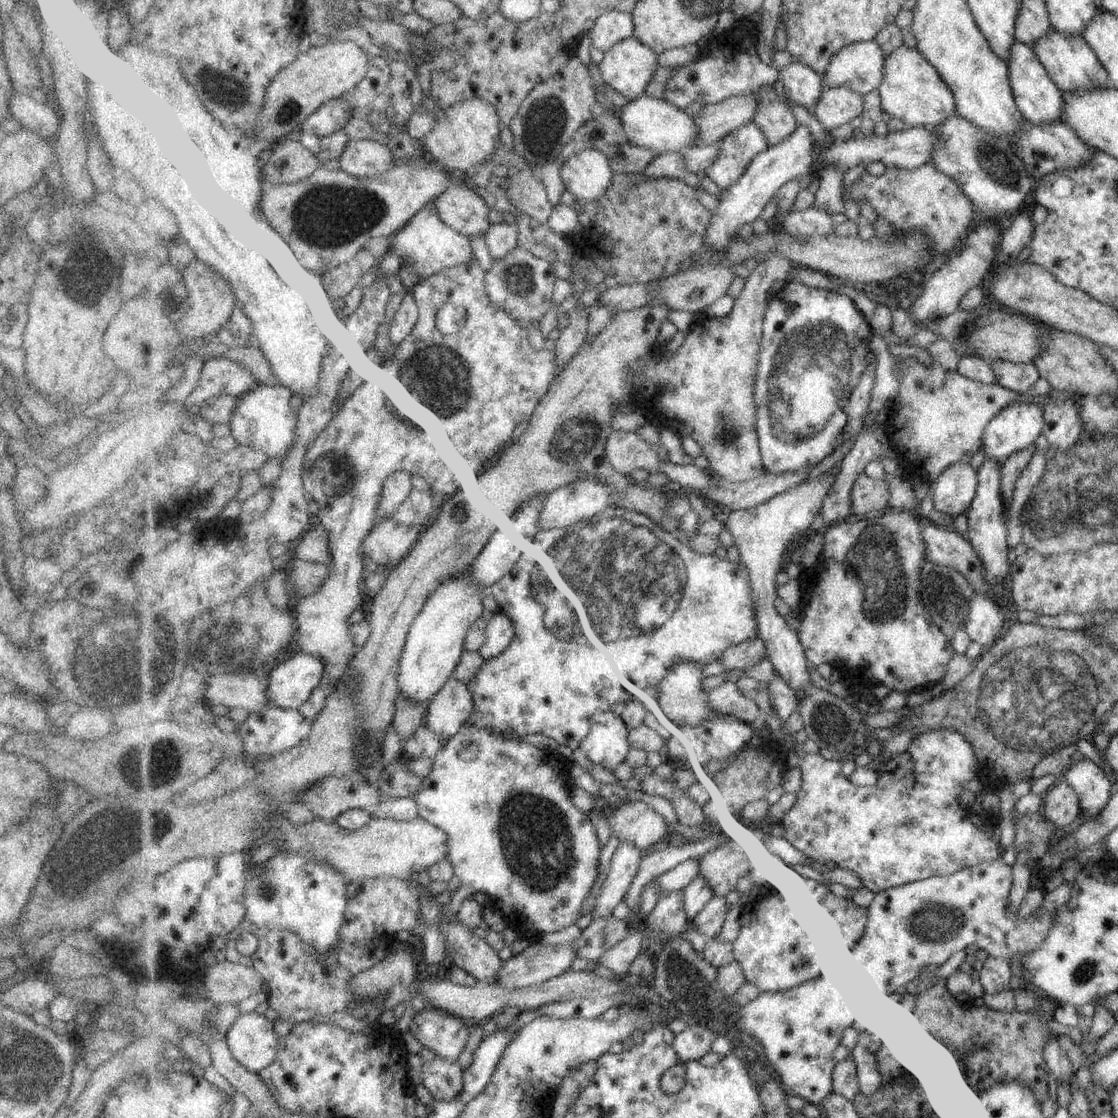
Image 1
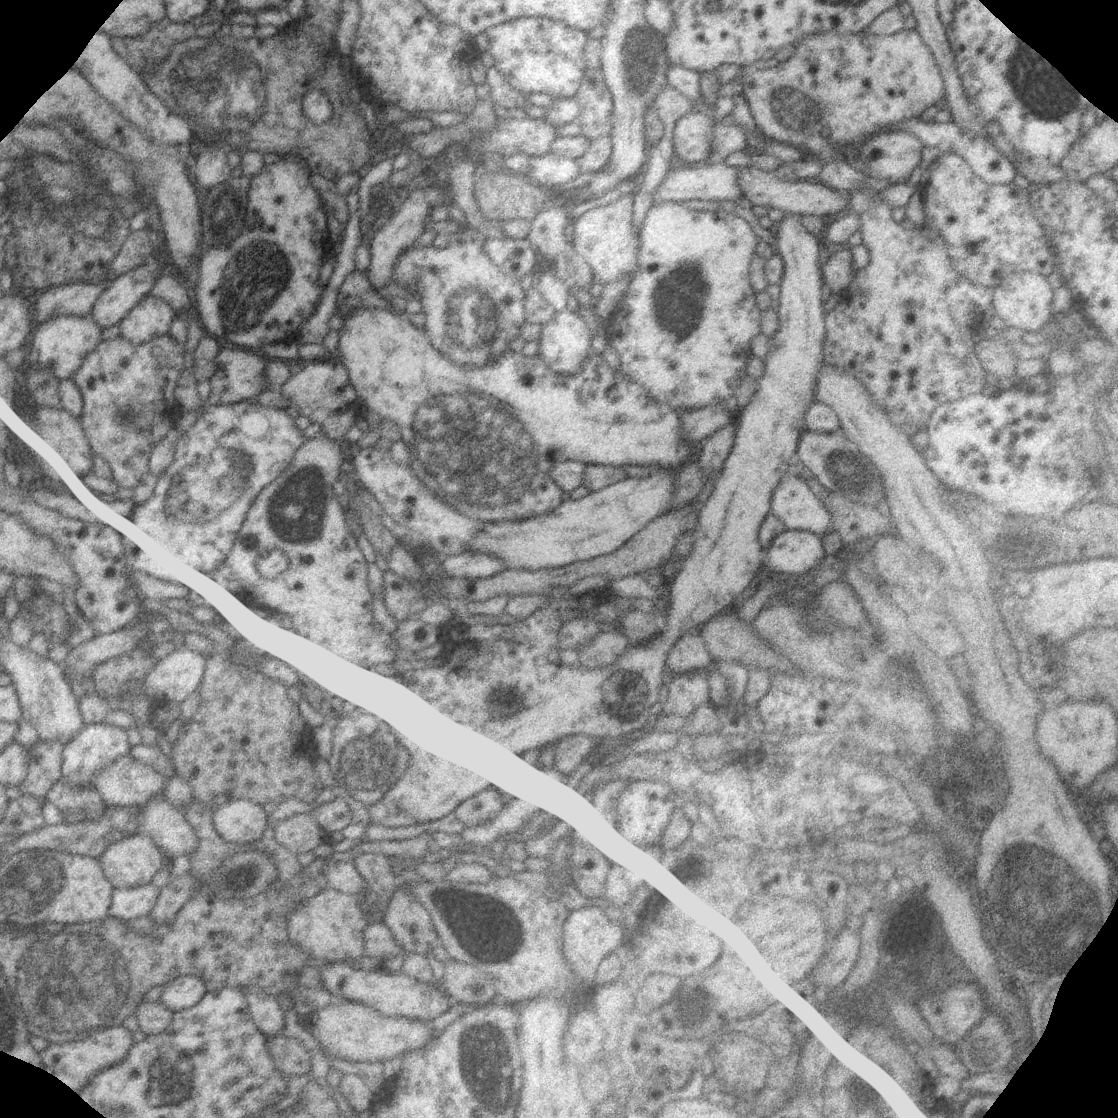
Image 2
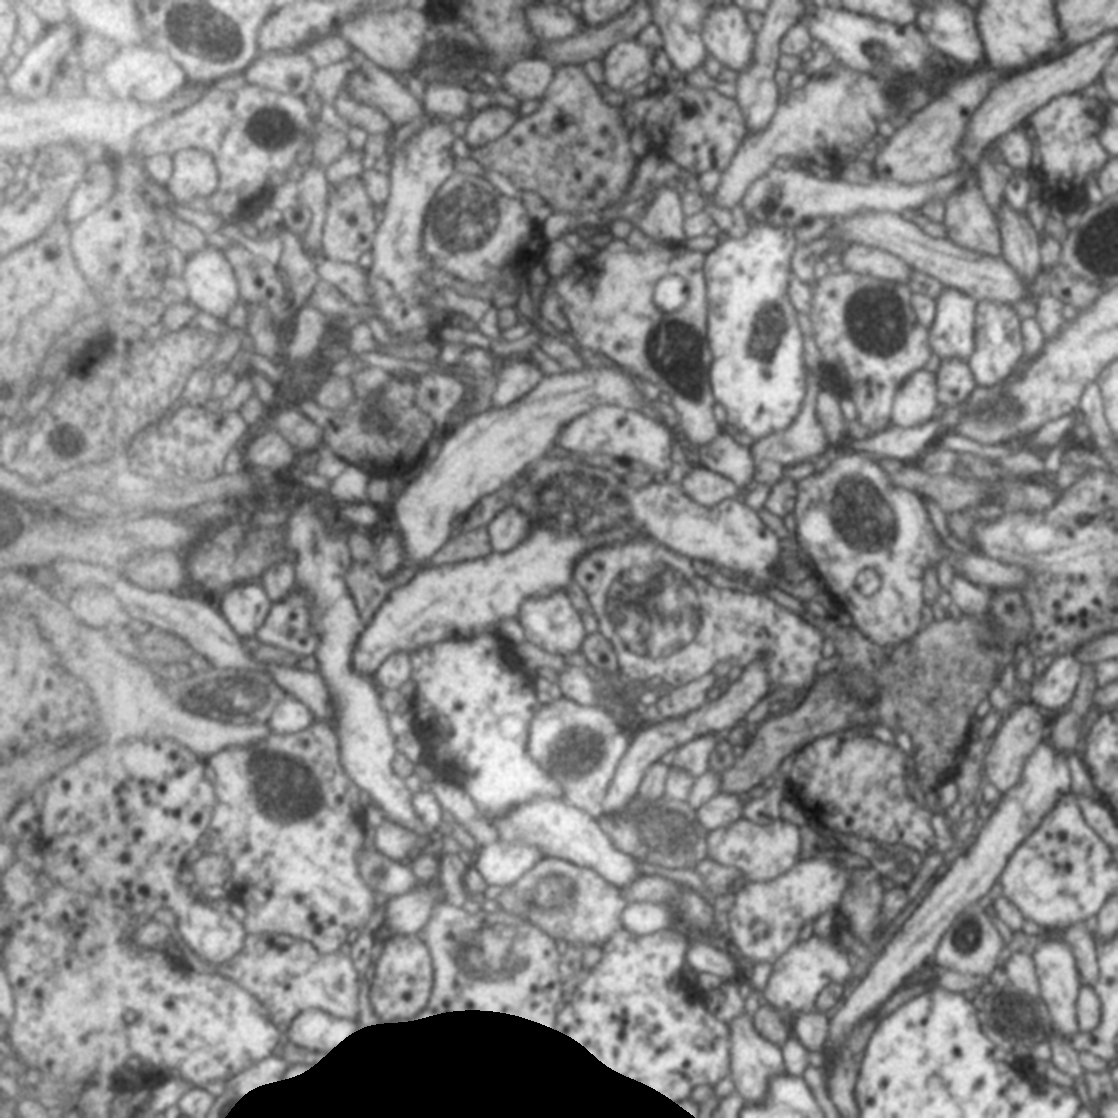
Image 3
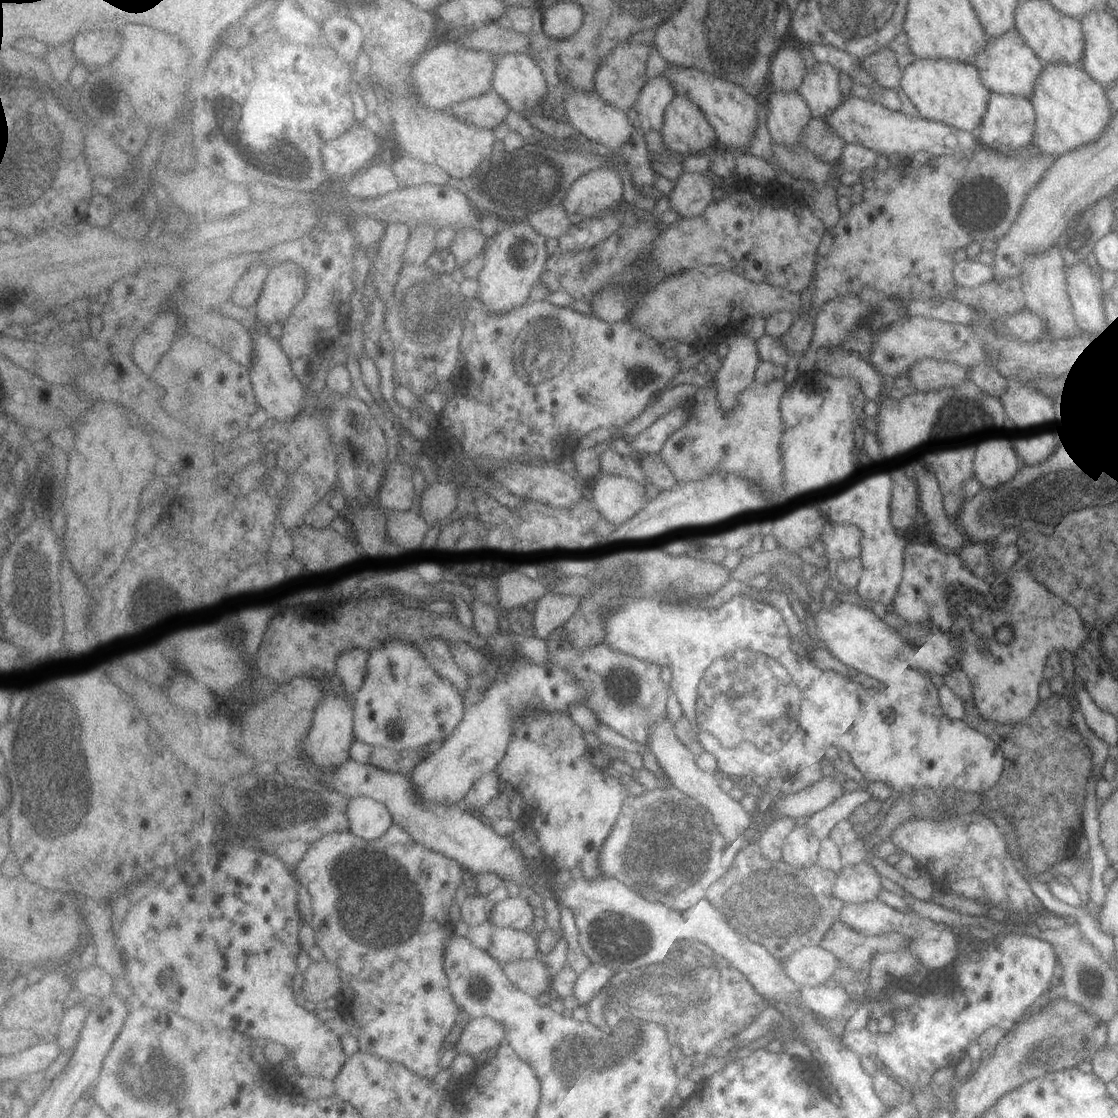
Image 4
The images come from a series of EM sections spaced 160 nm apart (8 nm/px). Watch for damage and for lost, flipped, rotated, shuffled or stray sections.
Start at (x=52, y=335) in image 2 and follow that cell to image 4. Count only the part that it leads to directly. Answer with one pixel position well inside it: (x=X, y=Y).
(x=1035, y=414)

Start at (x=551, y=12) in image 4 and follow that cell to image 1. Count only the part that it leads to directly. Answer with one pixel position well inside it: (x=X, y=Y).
(x=524, y=2)

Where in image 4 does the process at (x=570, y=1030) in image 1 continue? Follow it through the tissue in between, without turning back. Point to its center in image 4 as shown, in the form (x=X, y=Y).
(x=618, y=1075)

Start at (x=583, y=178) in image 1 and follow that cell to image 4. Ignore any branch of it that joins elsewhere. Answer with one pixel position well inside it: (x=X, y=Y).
(x=603, y=190)

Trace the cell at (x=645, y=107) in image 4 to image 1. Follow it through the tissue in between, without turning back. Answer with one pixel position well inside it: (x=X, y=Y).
(x=614, y=27)

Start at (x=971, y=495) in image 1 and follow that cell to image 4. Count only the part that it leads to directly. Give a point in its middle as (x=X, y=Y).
(x=996, y=464)

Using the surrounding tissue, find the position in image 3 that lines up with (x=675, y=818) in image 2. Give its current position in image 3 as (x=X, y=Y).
(x=190, y=315)

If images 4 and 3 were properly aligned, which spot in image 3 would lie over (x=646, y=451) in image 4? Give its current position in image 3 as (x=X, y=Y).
(x=561, y=323)

